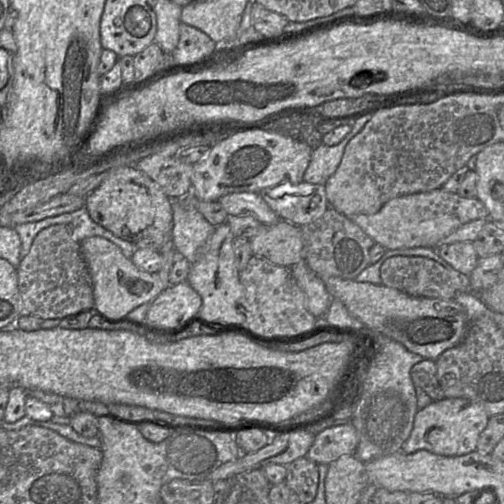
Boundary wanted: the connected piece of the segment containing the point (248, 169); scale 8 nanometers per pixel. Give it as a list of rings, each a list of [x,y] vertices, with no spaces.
[[[269,130],[236,131],[211,147],[193,164],[192,193],[206,202],[235,192],[259,192],[282,183],[300,183],[313,148],[305,142]]]

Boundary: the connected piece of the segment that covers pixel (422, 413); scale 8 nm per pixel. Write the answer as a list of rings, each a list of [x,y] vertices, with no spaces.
[[[444,398],[418,410],[409,438],[402,446],[404,453],[426,450],[442,456],[461,456],[476,451],[480,434],[489,415],[482,405],[465,398]]]

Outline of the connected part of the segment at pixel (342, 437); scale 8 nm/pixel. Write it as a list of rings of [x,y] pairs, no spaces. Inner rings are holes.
[[[351,422],[325,428],[315,436],[307,457],[317,464],[336,461],[344,455],[352,455],[358,446],[359,438]]]

